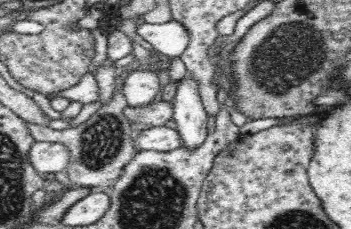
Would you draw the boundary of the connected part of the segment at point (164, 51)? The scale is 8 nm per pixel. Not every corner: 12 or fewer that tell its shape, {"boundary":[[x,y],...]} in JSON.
{"boundary":[[173,18],[136,31],[161,58],[180,56],[187,29]]}

